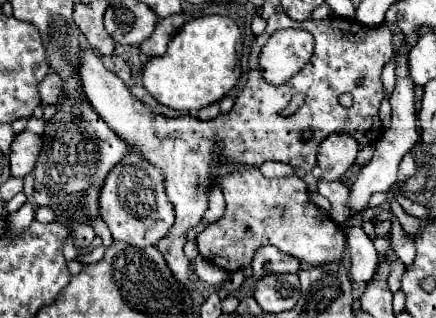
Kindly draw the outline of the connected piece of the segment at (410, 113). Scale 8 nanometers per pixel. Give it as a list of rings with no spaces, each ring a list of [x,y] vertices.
[[[408,51],[402,53],[396,59],[396,87],[390,95],[390,105],[392,105],[392,123],[388,129],[382,131],[380,139],[374,143],[374,157],[372,161],[358,173],[354,183],[350,183],[350,197],[348,197],[348,207],[352,211],[352,217],[362,215],[368,209],[368,201],[374,193],[378,191],[388,191],[396,183],[396,173],[402,157],[406,151],[410,151],[418,141],[418,123],[416,123],[416,109],[414,109],[414,83],[408,79]]]

